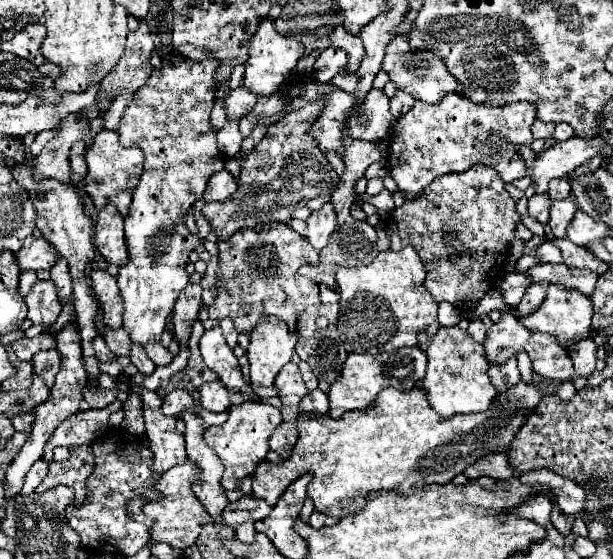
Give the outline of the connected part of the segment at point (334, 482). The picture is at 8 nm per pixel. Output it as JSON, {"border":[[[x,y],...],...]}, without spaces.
{"border":[[[520,380],[516,386],[508,386],[506,392],[498,394],[494,398],[494,406],[490,406],[486,412],[454,414],[450,418],[442,418],[430,406],[424,388],[412,388],[404,392],[400,392],[398,388],[386,388],[378,394],[374,406],[348,411],[340,420],[334,420],[330,416],[322,418],[300,416],[298,440],[294,444],[290,458],[278,466],[262,462],[252,478],[252,494],[254,498],[262,498],[270,506],[274,506],[290,482],[310,472],[312,480],[308,484],[308,496],[314,500],[316,510],[334,518],[344,518],[348,514],[360,512],[370,500],[370,496],[378,494],[380,490],[392,488],[408,490],[408,488],[422,488],[428,484],[448,484],[456,474],[464,472],[466,466],[474,464],[478,458],[506,452],[518,430],[526,424],[526,418],[538,408],[542,396],[544,396],[542,388],[536,382],[526,384]]]}

